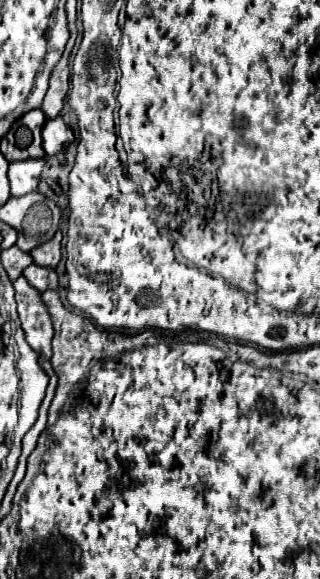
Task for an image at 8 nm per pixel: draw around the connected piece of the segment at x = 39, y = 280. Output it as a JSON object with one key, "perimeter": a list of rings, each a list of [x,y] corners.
{"perimeter":[[[35,263],[33,265],[29,265],[25,271],[23,271],[23,275],[27,277],[27,281],[35,287],[35,289],[39,289],[41,293],[43,291],[47,291],[47,289],[57,289],[57,271],[55,269],[51,269],[51,267],[37,267]]]}

